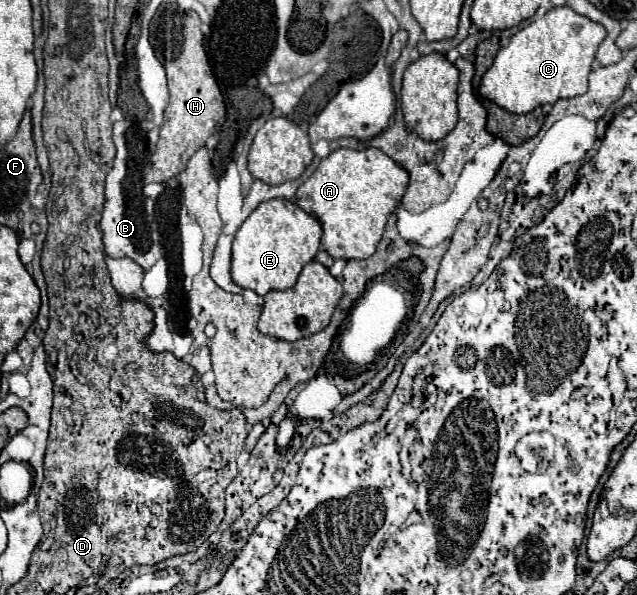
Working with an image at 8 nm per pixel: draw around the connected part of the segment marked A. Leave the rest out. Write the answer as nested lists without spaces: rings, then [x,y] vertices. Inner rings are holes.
[[[338,148],[298,188],[296,204],[320,220],[324,228],[322,246],[332,258],[362,260],[374,254],[388,216],[406,192],[408,178],[408,172],[378,148]]]

